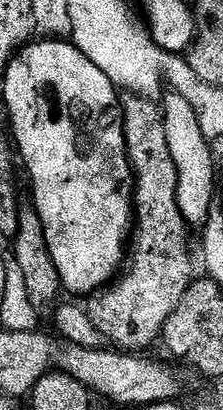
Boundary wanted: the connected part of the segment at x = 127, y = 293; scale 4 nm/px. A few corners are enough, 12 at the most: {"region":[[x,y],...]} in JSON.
{"region":[[150,97],[123,100],[135,227],[123,274],[87,303],[140,353],[195,279],[177,171]]}

